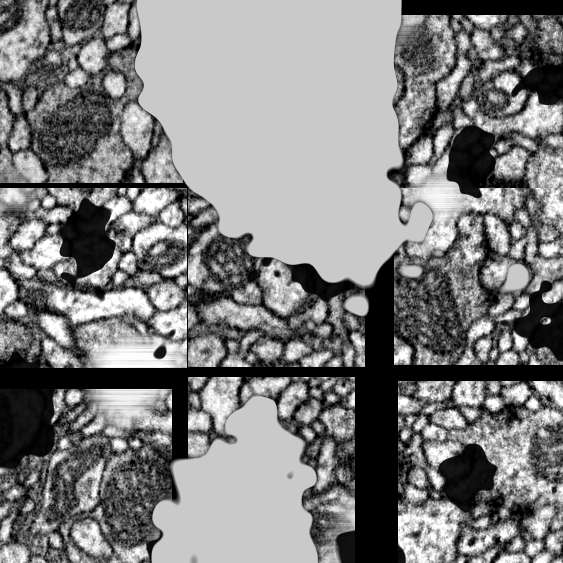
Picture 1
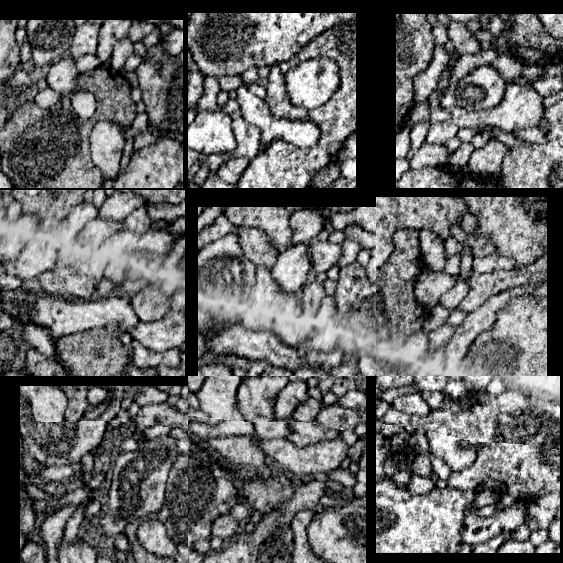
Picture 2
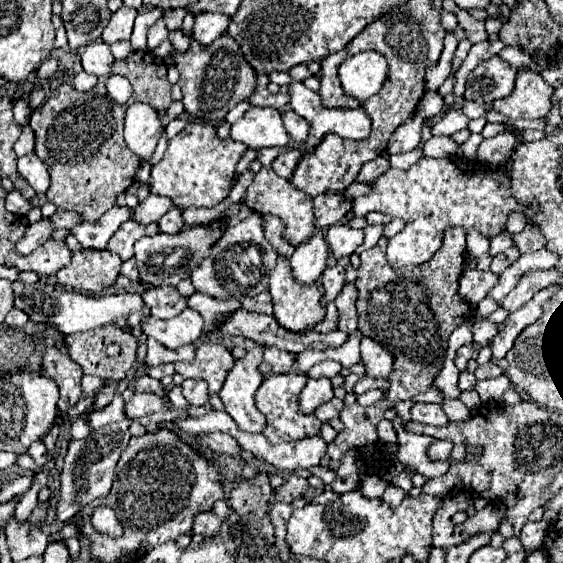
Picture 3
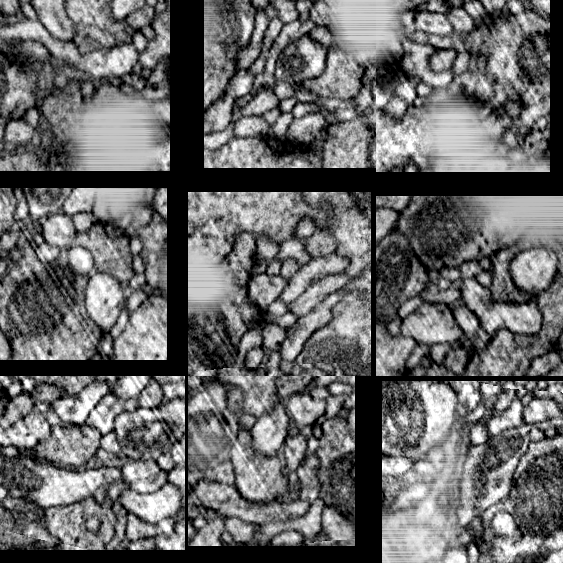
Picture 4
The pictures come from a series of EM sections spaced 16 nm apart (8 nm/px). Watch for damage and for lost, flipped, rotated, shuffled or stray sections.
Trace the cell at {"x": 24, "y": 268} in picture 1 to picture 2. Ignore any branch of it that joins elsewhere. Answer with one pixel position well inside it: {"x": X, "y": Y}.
{"x": 3, "y": 280}

